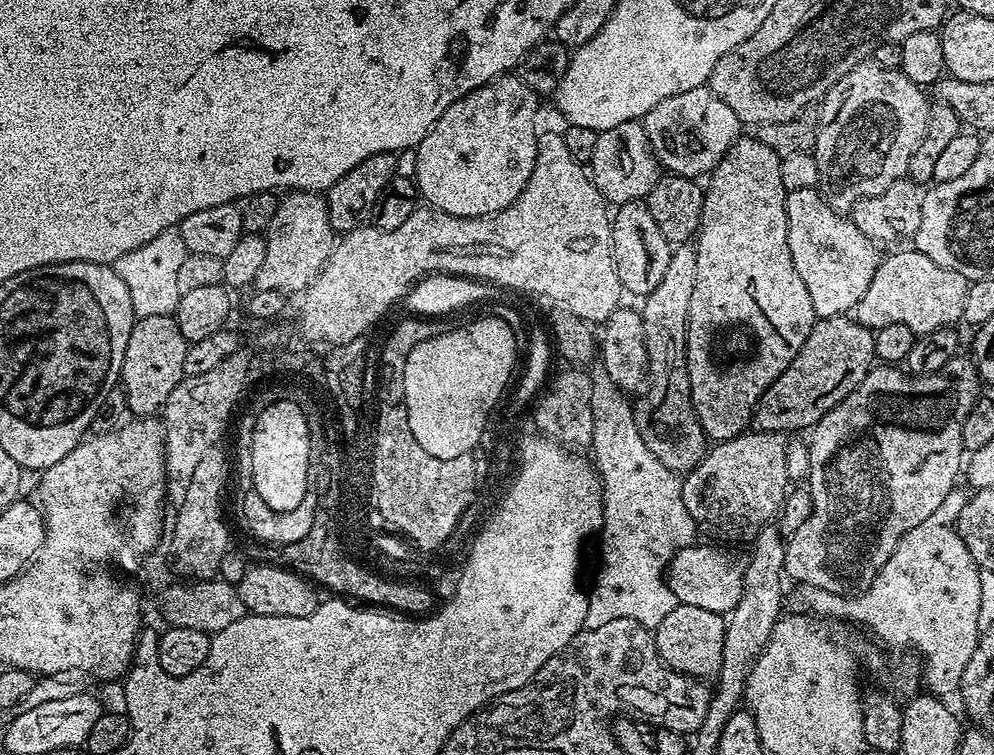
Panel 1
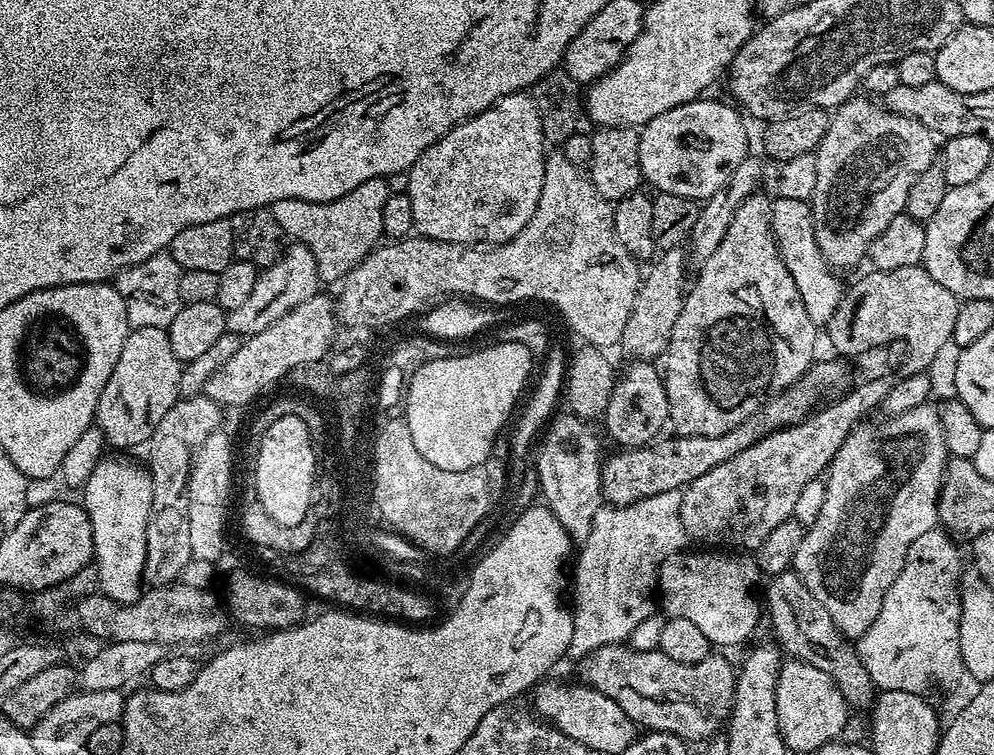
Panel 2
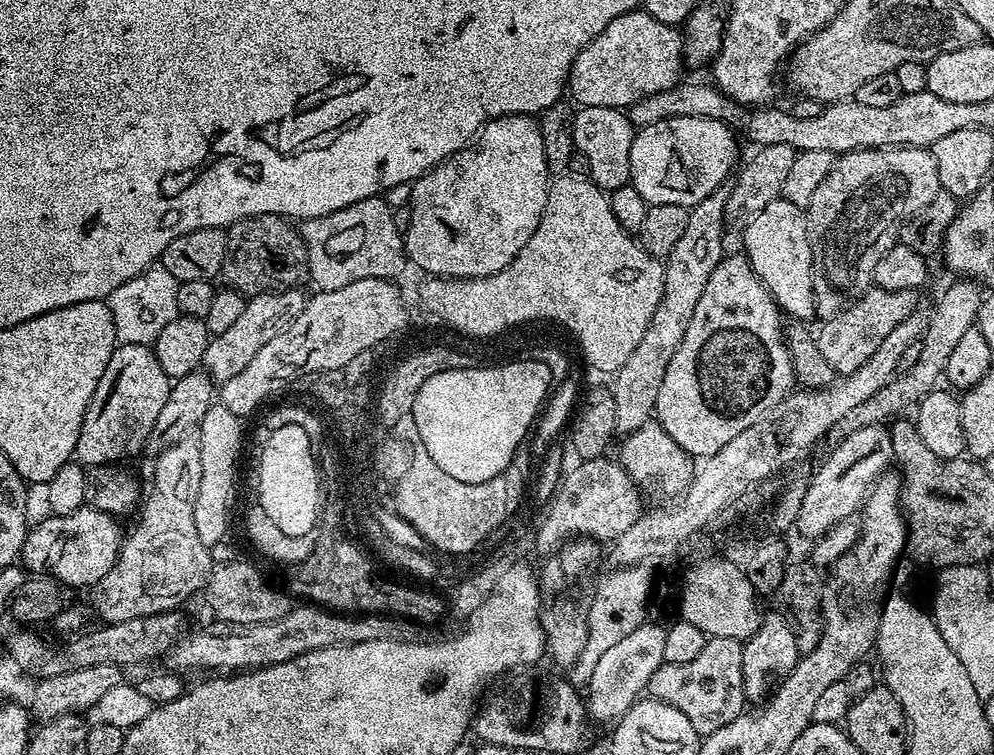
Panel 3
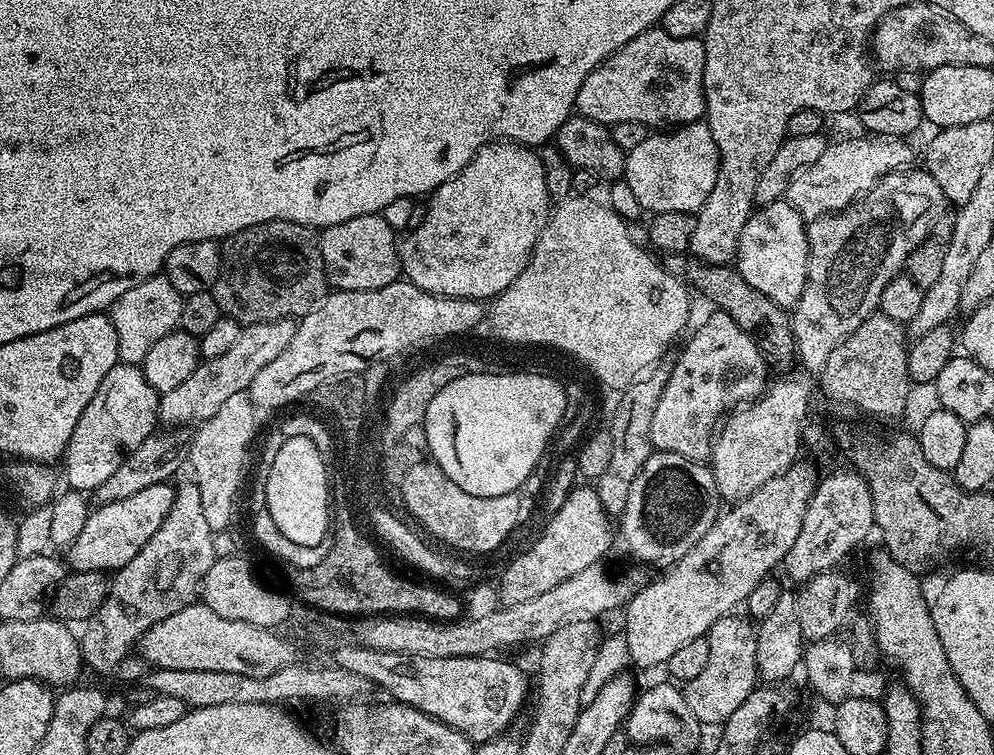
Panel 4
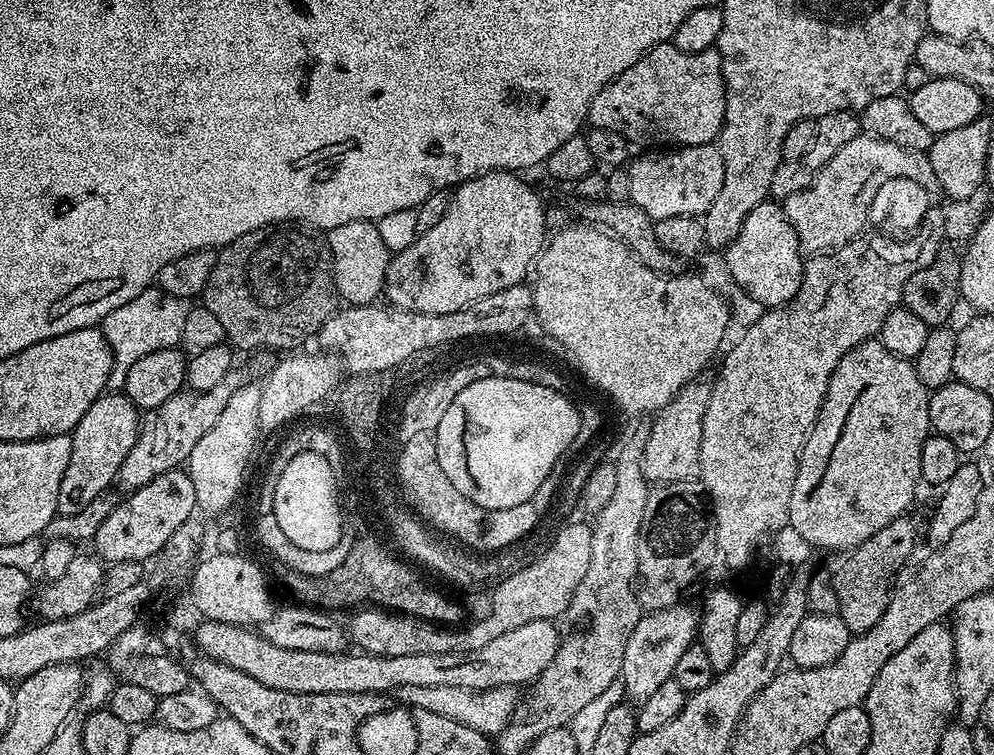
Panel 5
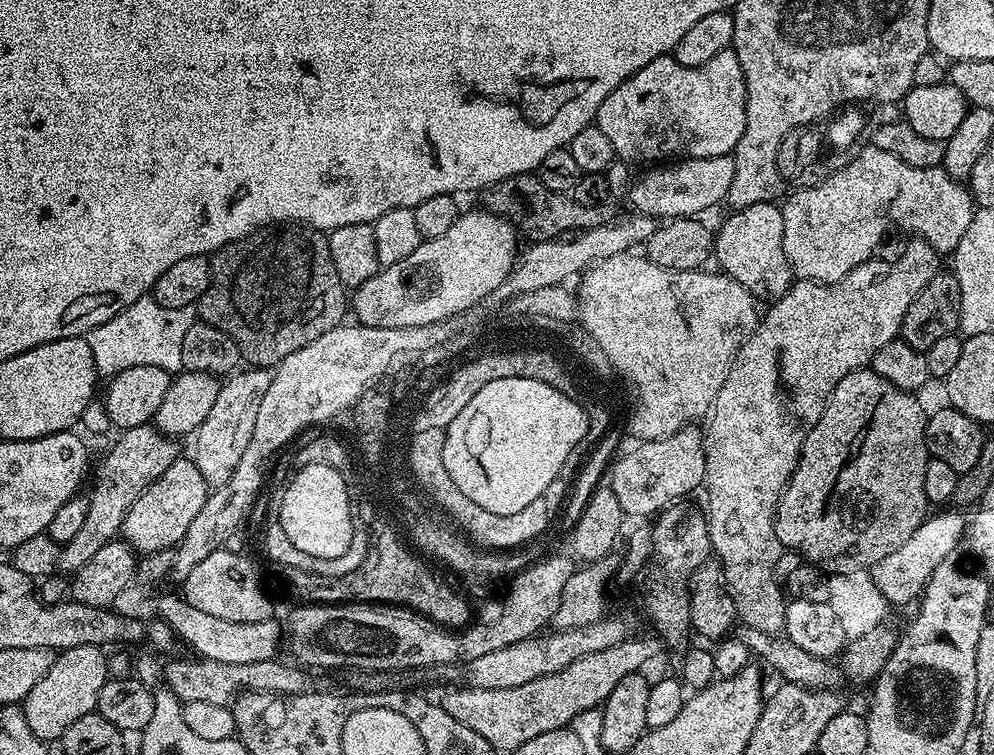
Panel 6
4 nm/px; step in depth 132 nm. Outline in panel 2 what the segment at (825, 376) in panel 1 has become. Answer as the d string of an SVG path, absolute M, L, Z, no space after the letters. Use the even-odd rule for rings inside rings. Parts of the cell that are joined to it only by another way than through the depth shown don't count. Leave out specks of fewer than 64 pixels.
M843 359L824 360L813 363L812 367L804 373L801 380L796 381L790 388L778 393L767 400L759 412L755 412L746 422L734 426L721 436L677 436L665 435L655 442L645 444L643 448L630 448L617 451L617 456L612 456L603 461L600 470L600 490L603 499L612 506L633 504L641 496L662 494L666 490L680 492L702 474L722 465L731 456L738 454L747 447L754 446L756 440L762 439L767 434L777 429L789 428L811 416L818 402L823 396L848 387L848 368Z

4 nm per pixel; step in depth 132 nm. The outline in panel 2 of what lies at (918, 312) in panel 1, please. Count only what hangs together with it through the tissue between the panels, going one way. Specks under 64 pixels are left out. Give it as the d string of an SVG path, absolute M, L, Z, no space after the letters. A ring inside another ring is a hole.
M920 264L902 266L902 270L869 273L845 291L826 325L828 340L836 351L833 353L844 358L860 356L908 336L906 343L912 340L916 348L928 348L928 356L939 357L943 348L952 344L954 321L958 318L961 301L950 294L946 286L934 282Z

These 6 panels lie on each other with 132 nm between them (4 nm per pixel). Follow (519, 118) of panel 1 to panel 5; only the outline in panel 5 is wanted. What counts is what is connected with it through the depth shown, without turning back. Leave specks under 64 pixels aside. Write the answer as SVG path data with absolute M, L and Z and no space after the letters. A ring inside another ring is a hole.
M487 172L481 176L474 176L464 184L457 184L451 193L446 214L442 214L442 222L437 222L435 226L430 226L430 230L419 233L419 236L406 250L395 253L388 261L388 281L384 283L383 295L388 296L387 303L394 308L401 308L407 312L417 312L418 314L454 314L463 312L474 302L486 299L487 296L506 291L510 286L525 283L533 271L534 265L546 243L546 227L544 224L545 201L540 201L540 196L514 172Z

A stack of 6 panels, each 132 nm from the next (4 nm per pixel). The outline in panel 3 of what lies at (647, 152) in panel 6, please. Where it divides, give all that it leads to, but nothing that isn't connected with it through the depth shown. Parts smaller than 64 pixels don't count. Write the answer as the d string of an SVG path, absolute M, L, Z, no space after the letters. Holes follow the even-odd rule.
M643 10L624 12L574 58L566 88L577 105L626 110L642 98L681 83L680 67L685 64L679 27L658 22L658 18L650 18Z

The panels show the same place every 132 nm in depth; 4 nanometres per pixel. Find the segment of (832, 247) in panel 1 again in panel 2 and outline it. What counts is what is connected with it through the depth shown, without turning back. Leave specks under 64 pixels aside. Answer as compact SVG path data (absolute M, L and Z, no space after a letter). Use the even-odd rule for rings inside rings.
M776 198L772 200L772 233L780 251L782 262L786 262L786 270L794 278L794 286L798 286L798 294L802 298L802 306L806 306L806 314L810 314L810 322L818 326L826 326L843 298L846 288L840 285L835 271L824 260L814 238L812 229L812 205L809 201L798 198Z

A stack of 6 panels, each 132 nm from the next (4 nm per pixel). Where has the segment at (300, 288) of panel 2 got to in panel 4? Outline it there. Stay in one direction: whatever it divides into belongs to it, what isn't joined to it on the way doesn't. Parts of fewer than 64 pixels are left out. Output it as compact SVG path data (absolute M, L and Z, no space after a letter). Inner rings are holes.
M260 318L249 323L241 331L238 342L234 342L220 356L209 360L201 359L200 365L178 386L178 390L170 390L160 397L159 419L168 424L192 424L208 420L226 402L226 398L234 398L239 392L247 393L254 374L268 365L286 346L290 346L290 338L294 338L297 321L292 318Z

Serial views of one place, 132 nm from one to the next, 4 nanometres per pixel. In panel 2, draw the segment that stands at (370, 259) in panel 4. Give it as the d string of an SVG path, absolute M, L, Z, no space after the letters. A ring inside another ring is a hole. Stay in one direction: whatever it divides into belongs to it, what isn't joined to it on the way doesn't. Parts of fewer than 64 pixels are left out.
M385 177L370 178L362 186L354 186L350 194L330 202L311 204L305 200L279 200L270 205L274 222L289 241L304 244L314 254L318 274L325 285L343 281L381 243L383 211L389 196Z

